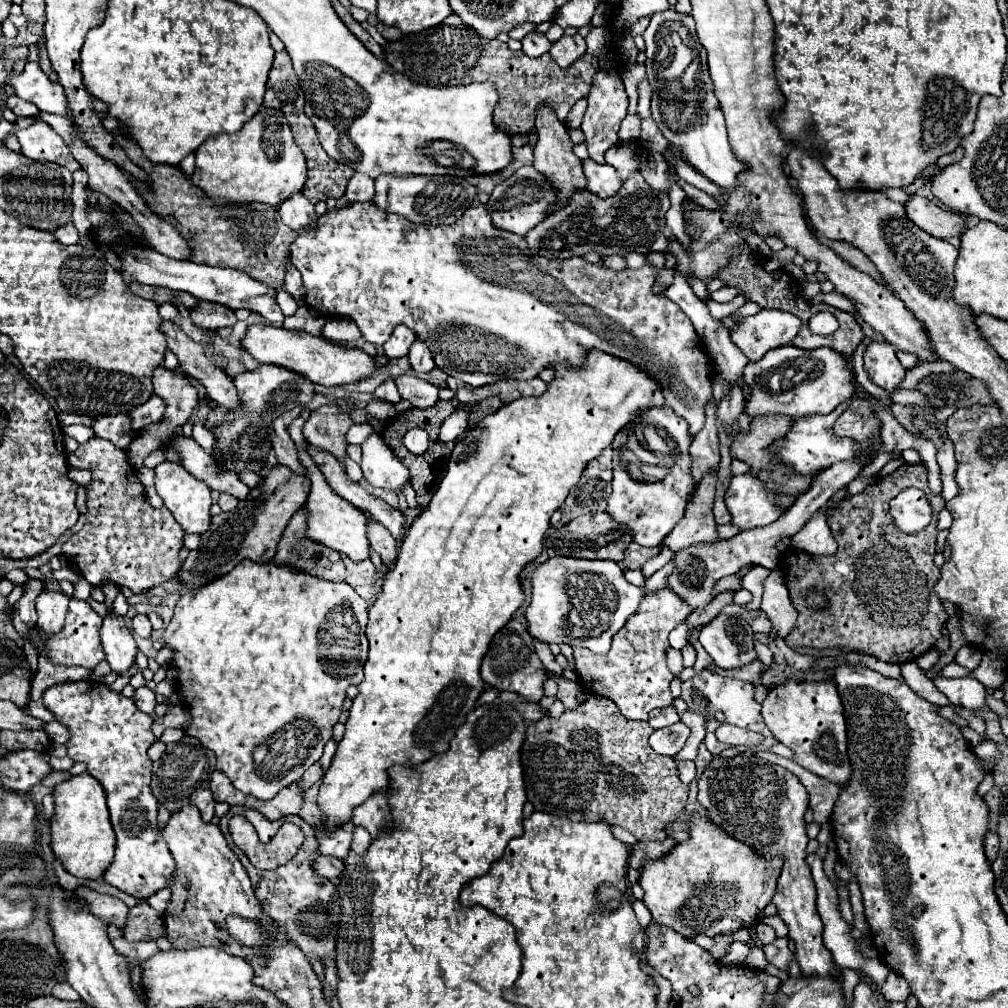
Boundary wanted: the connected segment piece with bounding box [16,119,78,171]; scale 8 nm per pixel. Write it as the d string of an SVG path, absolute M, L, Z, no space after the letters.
M34 121L28 129L18 129L16 137L22 145L22 153L30 159L46 159L58 165L68 167L70 171L78 169L70 151L66 151L66 143L62 137L44 121Z

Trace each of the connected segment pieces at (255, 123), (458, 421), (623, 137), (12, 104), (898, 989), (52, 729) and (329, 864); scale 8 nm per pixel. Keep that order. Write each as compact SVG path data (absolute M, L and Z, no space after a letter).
M262 107L236 133L218 133L196 149L196 169L192 173L194 185L202 187L210 197L228 203L260 201L278 205L282 199L302 191L306 181L306 161L294 143L286 115L278 109Z
M468 413L450 415L440 427L440 441L444 441L444 443L454 441L456 437L460 437L464 433L466 427L468 427Z
M628 115L622 125L620 125L620 131L618 131L618 137L620 141L624 143L632 143L632 141L638 141L640 139L640 115Z
M10 95L10 97L8 97L6 107L8 107L8 109L12 109L18 117L28 117L28 115L36 117L36 115L38 115L38 107L36 107L34 103L22 101L22 99L20 99L20 97L16 97L16 95Z
M890 971L888 979L882 985L882 995L888 1001L906 1001L908 995L910 995L910 987L908 987L906 979L902 979L902 975Z
M58 721L45 723L44 730L54 743L64 745L69 740L68 729Z
M320 855L318 859L314 859L314 869L316 869L320 875L326 875L328 879L334 879L334 877L340 877L340 875L342 875L342 871L344 871L344 861L342 861L342 859L336 859L336 857Z

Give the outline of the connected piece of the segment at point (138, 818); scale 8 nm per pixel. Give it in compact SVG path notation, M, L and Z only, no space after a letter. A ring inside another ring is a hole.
M90 679L48 687L44 691L44 705L72 733L66 745L68 757L86 763L88 773L96 777L106 791L110 821L116 831L116 855L104 873L104 881L136 899L148 899L164 889L176 871L176 863L158 827L158 801L150 789L152 761L146 751L156 739L152 733L152 715L142 713L134 699L114 693L108 685Z

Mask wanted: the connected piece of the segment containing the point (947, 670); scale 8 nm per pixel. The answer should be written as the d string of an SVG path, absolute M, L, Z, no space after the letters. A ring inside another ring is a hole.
M954 661L947 664L939 672L940 675L948 678L964 677L969 675L970 673L970 670L958 665L957 663L954 663Z

